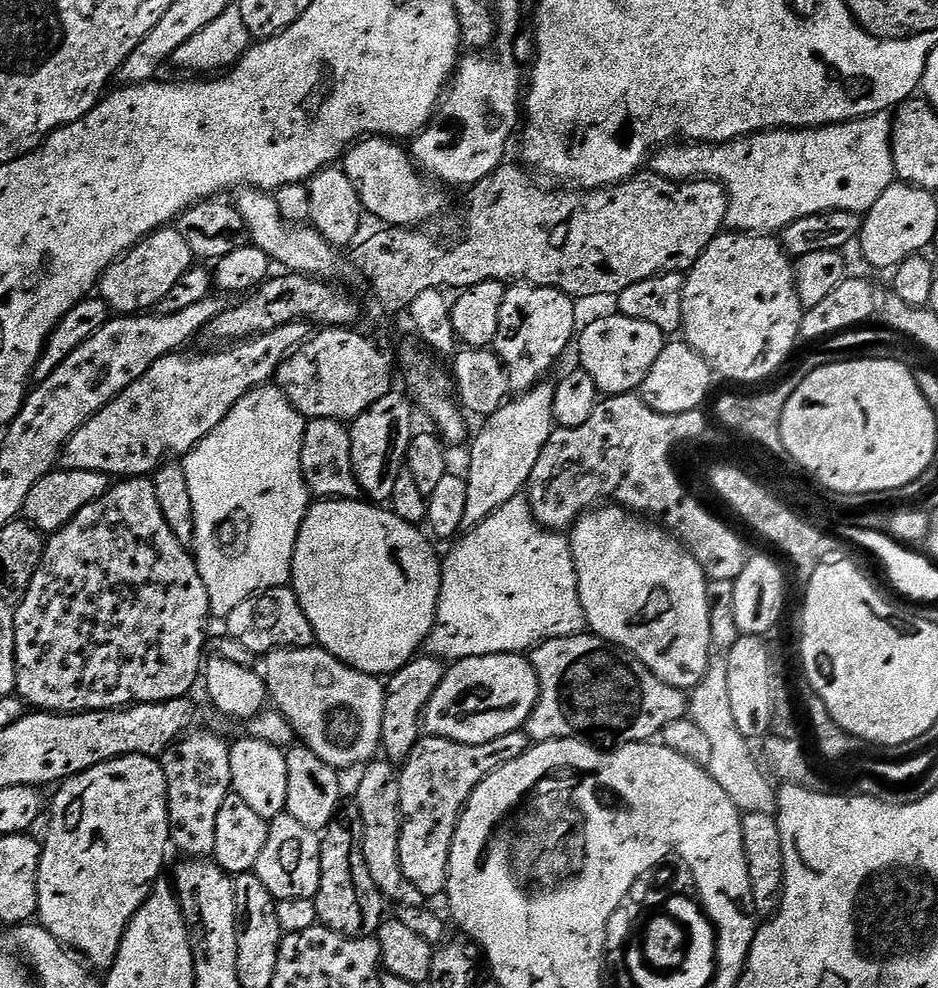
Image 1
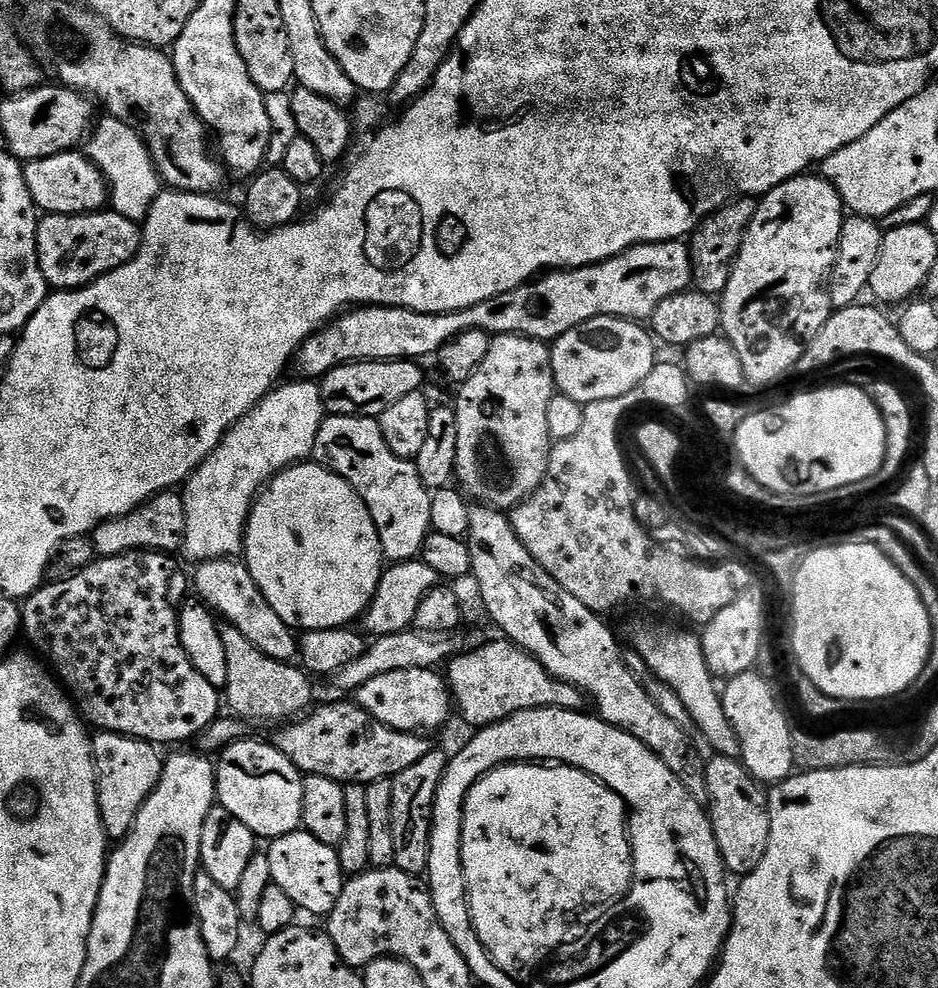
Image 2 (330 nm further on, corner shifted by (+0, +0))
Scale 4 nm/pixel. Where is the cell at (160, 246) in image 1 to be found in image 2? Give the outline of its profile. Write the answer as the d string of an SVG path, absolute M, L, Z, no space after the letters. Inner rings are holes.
M111 210L83 212L80 216L45 215L36 226L38 262L49 285L56 290L85 288L102 274L130 262L140 248L141 225Z

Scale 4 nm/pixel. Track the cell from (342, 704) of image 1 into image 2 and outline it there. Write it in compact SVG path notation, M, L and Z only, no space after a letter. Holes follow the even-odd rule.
M243 559L205 560L197 563L195 568L195 595L207 604L217 617L233 624L250 642L254 642L254 646L258 646L258 650L262 650L270 658L289 662L297 659L298 640L293 629L289 628L286 622L282 622L278 614L274 614L270 602L266 602L254 578L250 578L250 570L244 565Z

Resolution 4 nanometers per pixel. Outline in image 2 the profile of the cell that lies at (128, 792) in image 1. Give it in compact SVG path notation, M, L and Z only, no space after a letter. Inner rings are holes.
M97 731L91 737L92 759L96 762L96 793L104 834L109 841L119 842L134 826L142 806L158 786L164 769L161 749L147 740L123 736L117 732Z

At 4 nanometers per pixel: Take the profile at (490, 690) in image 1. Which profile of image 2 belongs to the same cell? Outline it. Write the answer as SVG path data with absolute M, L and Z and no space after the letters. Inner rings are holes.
M419 668L418 670L394 670L390 674L378 674L378 678L370 678L366 686L362 686L354 693L355 703L365 708L375 720L394 730L432 734L432 731L442 727L447 722L448 715L453 715L454 712L447 681L441 673L440 676L438 673L439 671L431 668Z

